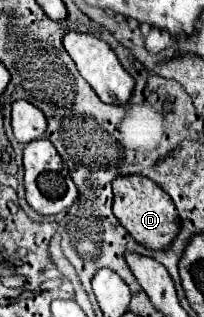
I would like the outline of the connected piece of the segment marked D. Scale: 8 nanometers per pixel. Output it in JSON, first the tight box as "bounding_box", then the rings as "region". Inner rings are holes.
{"bounding_box":[112,174,180,250],"region":[[[138,174],[114,178],[112,188],[114,188],[114,214],[116,218],[120,218],[120,224],[134,236],[134,240],[152,250],[168,248],[174,236],[178,234],[180,226],[170,196],[160,186],[156,186],[156,182]]]}

